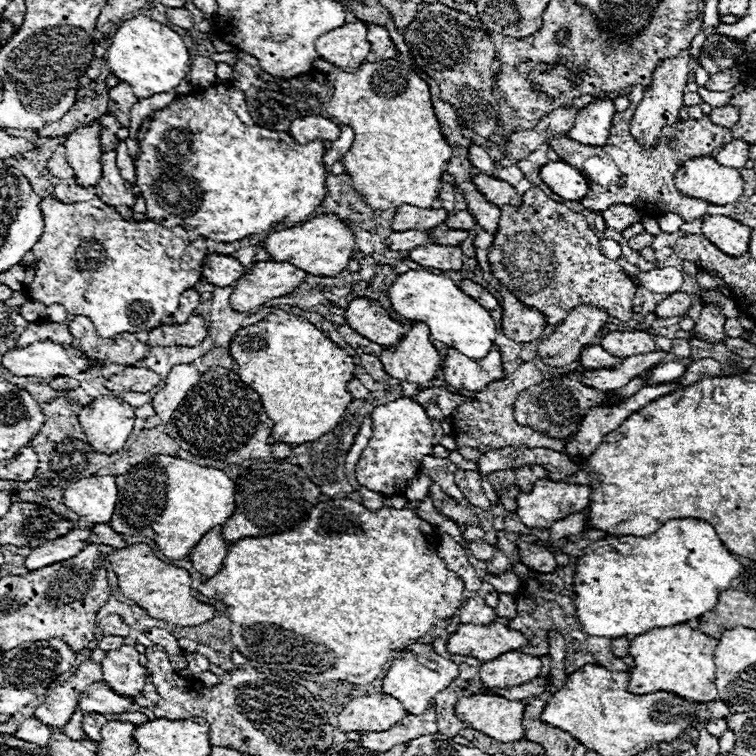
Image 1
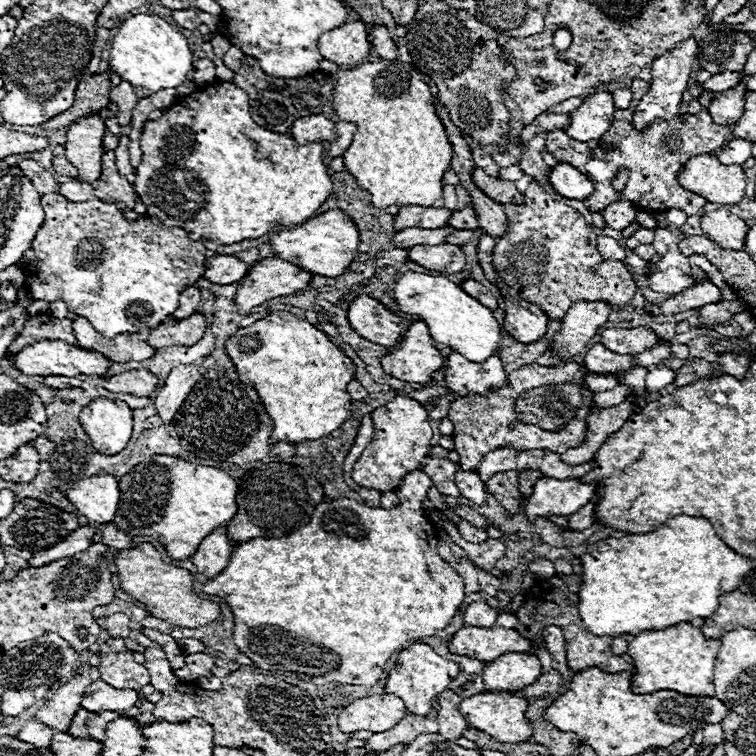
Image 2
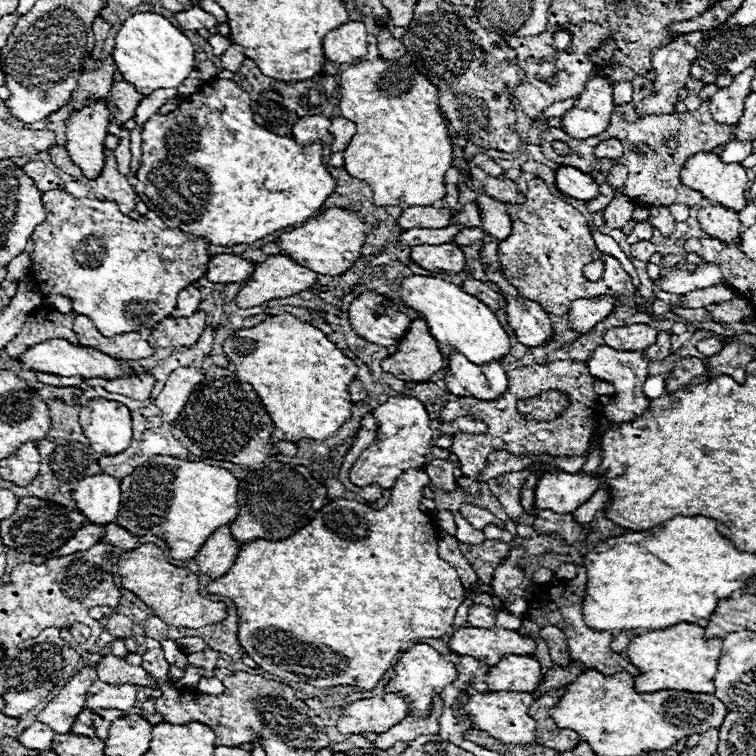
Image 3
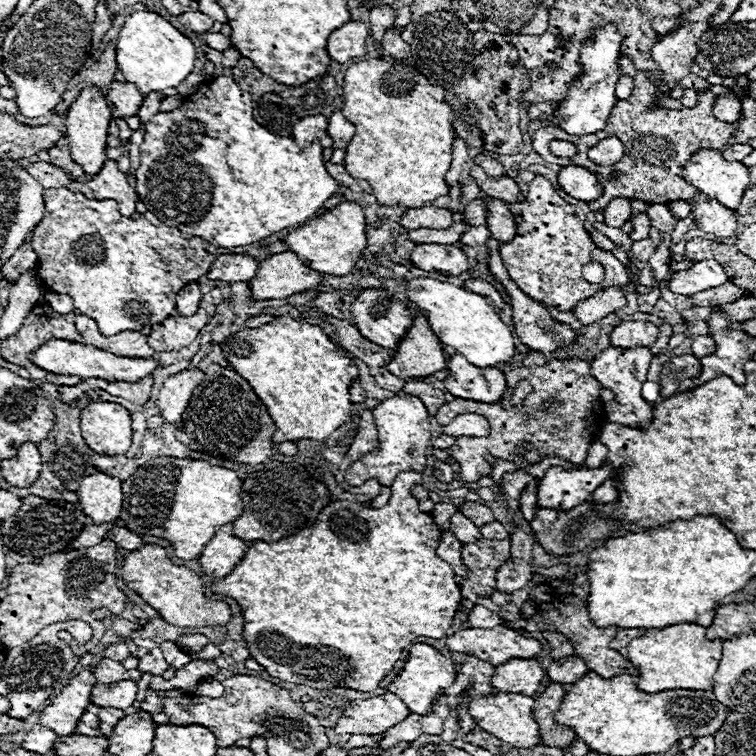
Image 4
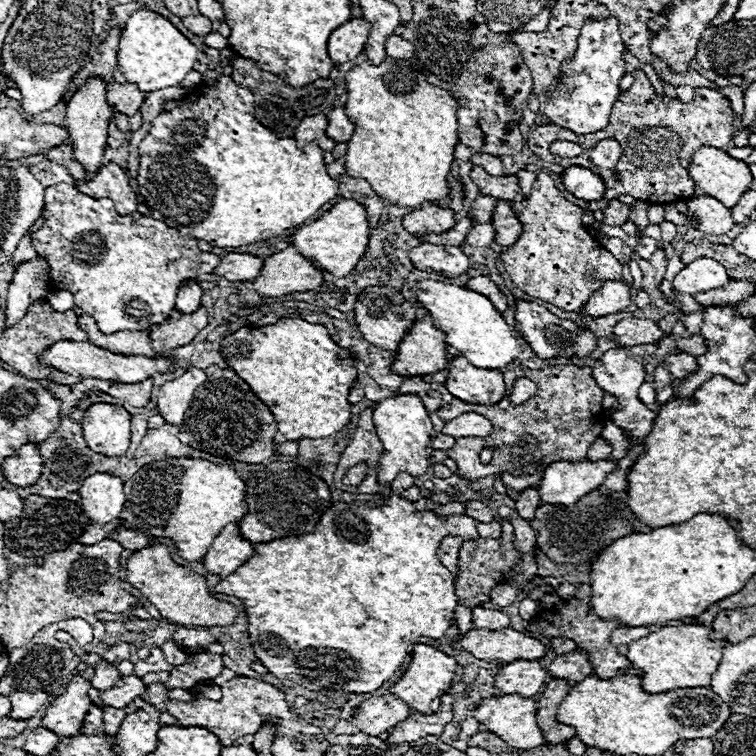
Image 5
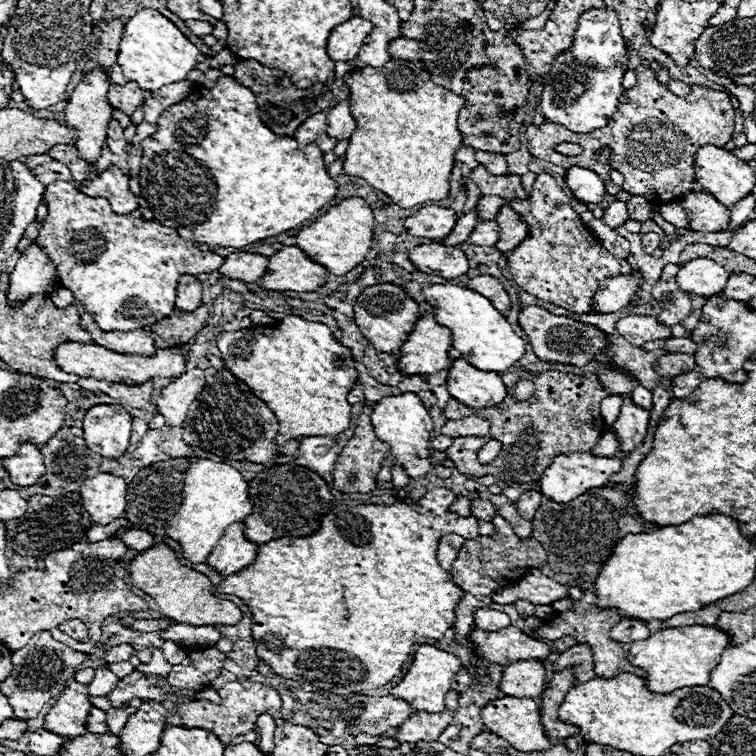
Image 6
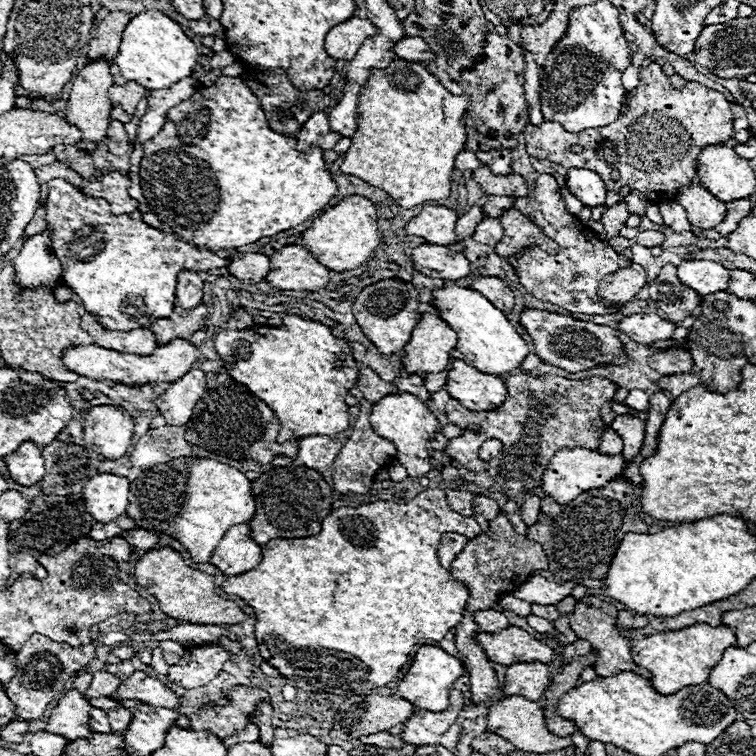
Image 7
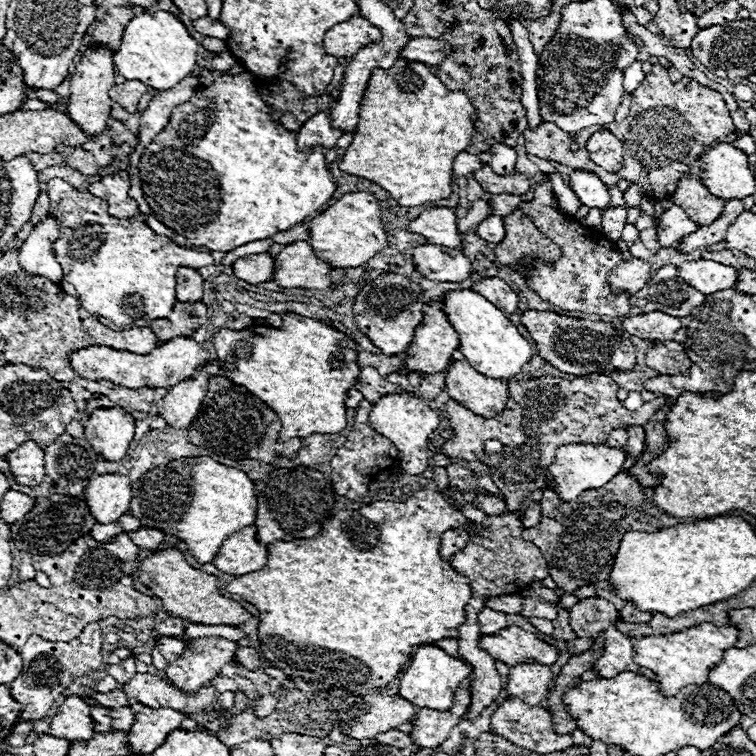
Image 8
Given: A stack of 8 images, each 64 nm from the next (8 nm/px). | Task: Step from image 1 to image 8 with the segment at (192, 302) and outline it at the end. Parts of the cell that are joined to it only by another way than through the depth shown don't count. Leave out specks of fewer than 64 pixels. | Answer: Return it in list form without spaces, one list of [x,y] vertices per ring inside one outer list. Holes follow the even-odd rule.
[[[178,268],[176,276],[176,296],[180,302],[200,302],[202,300],[202,276],[194,268]]]

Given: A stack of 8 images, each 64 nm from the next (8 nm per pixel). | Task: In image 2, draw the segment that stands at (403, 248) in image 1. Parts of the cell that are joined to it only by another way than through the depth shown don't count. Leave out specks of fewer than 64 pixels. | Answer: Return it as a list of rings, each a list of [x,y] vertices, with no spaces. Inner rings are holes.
[[[450,226],[436,228],[436,230],[424,230],[424,228],[406,228],[394,234],[392,244],[394,248],[412,248],[414,244],[442,244],[446,242],[446,236],[452,232]]]

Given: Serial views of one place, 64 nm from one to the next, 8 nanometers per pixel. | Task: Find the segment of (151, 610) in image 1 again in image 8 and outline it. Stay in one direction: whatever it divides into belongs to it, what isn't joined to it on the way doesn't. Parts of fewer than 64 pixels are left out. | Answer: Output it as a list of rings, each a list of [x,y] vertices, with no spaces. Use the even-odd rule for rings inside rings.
[[[168,548],[168,550],[160,550],[158,554],[150,554],[140,564],[138,578],[144,586],[148,586],[152,590],[154,596],[158,596],[162,600],[166,612],[170,612],[172,616],[182,618],[186,622],[206,624],[206,626],[216,626],[216,624],[238,626],[238,624],[244,624],[252,618],[252,614],[246,612],[236,600],[224,598],[218,592],[216,576],[192,568],[184,560],[184,554],[176,548]]]

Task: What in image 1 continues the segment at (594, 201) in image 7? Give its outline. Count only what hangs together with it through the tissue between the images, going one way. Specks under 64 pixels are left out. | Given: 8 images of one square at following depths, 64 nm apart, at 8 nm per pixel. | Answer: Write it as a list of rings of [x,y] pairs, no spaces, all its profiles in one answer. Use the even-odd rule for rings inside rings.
[[[548,162],[540,168],[540,178],[544,184],[564,200],[582,200],[588,192],[588,182],[584,176],[566,162]]]

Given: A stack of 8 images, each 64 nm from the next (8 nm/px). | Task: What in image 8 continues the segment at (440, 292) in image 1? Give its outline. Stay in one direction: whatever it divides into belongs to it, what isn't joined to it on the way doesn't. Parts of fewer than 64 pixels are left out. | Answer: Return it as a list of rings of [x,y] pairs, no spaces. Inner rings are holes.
[[[448,290],[442,300],[446,318],[460,336],[458,350],[464,354],[468,364],[474,366],[474,370],[496,380],[508,380],[520,374],[522,366],[528,364],[528,360],[532,358],[534,348],[528,340],[522,338],[522,334],[500,308],[496,308],[484,296],[472,290]]]

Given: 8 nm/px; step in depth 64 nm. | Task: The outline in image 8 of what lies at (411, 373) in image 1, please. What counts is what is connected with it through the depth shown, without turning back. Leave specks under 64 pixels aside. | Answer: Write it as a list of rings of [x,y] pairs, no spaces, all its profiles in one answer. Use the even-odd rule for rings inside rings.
[[[432,302],[424,310],[424,320],[420,328],[414,330],[414,340],[406,350],[404,366],[408,372],[442,372],[448,368],[450,356],[458,348],[458,344],[458,334],[446,320],[442,304]]]

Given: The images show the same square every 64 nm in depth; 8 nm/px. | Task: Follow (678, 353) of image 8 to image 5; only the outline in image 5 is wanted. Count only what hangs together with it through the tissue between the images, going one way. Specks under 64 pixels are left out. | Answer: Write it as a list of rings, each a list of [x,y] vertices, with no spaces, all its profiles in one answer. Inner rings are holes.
[[[682,352],[682,354],[672,354],[664,360],[664,368],[672,374],[672,376],[690,376],[698,370],[696,358]]]

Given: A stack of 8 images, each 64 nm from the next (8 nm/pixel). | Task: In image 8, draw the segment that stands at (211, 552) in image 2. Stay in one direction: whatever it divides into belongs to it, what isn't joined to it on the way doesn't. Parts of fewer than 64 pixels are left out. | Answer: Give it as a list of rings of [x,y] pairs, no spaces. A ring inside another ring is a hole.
[[[242,528],[240,532],[232,532],[218,556],[214,556],[212,562],[218,570],[232,574],[232,576],[242,576],[248,572],[254,572],[266,564],[266,546],[258,544],[256,540],[256,528]]]

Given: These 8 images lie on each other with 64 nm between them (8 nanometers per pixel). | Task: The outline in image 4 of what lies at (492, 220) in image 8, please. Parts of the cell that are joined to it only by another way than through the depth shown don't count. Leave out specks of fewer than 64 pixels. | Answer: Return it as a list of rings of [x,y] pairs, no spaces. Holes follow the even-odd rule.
[[[470,226],[462,234],[460,242],[466,246],[484,246],[488,242],[488,238],[490,238],[490,230],[486,226]]]

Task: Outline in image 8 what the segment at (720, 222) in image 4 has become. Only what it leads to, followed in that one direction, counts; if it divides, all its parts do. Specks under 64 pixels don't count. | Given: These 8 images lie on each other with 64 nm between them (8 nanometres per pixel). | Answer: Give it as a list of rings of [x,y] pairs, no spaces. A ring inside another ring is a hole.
[[[684,176],[678,184],[674,196],[670,198],[674,204],[686,210],[690,220],[694,220],[698,226],[712,224],[720,218],[724,210],[724,200],[712,196],[700,180],[694,180],[692,176]]]

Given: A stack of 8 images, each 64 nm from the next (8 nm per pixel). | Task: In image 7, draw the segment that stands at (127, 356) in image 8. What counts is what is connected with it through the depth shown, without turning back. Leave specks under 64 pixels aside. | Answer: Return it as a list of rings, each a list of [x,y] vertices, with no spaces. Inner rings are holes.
[[[174,340],[166,346],[158,346],[150,356],[122,354],[122,352],[114,352],[102,346],[94,346],[94,344],[70,346],[62,352],[62,364],[70,372],[76,372],[92,380],[112,380],[112,382],[130,384],[130,386],[142,386],[150,382],[174,382],[182,378],[198,358],[200,358],[200,352],[188,340]]]

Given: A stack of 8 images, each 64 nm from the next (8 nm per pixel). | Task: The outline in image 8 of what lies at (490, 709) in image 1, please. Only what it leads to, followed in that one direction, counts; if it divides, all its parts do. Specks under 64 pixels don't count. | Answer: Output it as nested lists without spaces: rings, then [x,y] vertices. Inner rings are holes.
[[[508,698],[496,708],[496,712],[492,714],[492,730],[498,736],[510,740],[512,744],[538,754],[550,754],[550,752],[558,752],[562,748],[574,746],[572,736],[560,736],[552,730],[552,716],[548,710],[540,706],[530,706],[520,698]]]

